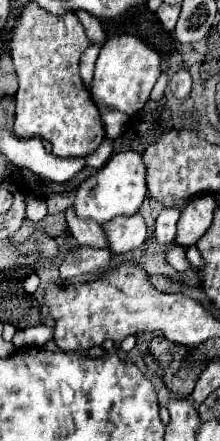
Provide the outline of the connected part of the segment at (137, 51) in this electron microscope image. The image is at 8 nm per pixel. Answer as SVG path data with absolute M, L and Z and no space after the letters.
M118 34L112 36L104 42L98 60L96 60L96 70L94 70L94 80L92 80L92 94L96 102L106 104L108 108L134 114L138 112L146 100L150 98L150 92L160 76L160 56L154 48L144 44L140 38L132 34Z

